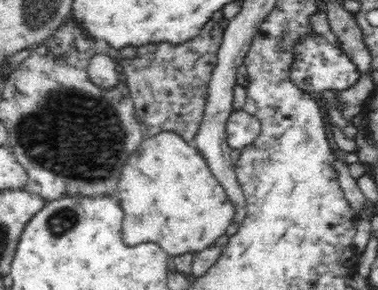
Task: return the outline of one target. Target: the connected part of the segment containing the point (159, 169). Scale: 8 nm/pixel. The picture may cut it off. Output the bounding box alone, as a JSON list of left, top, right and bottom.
[118,131,235,257]

